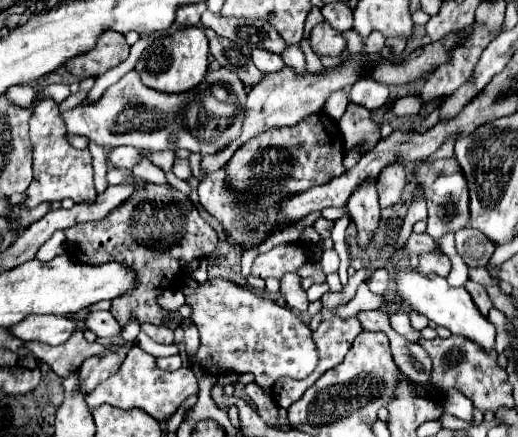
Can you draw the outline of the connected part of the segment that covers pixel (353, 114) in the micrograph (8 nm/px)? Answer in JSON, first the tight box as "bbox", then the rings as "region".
{"bbox":[339,103,381,155],"region":[[[349,103],[345,115],[339,119],[339,129],[343,135],[343,143],[347,149],[355,149],[361,155],[371,151],[375,143],[381,139],[379,125],[371,119],[371,113],[365,107]]]}

